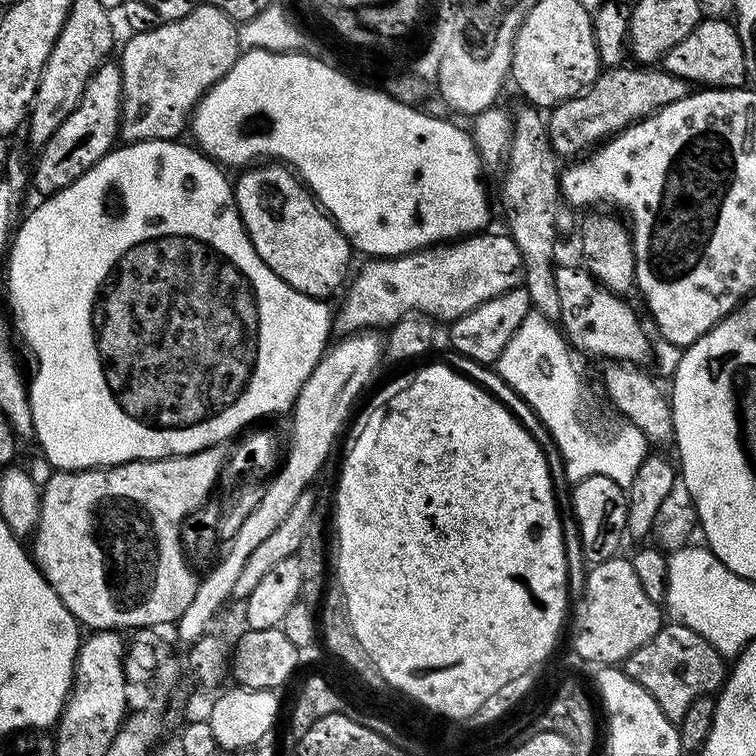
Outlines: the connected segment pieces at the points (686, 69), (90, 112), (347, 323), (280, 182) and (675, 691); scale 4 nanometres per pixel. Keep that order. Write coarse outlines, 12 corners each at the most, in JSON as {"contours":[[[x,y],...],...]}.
{"contours":[[[701,19],[662,66],[692,86],[749,83],[740,31]],[[120,65],[94,70],[74,114],[38,150],[30,184],[47,198],[112,151]],[[508,234],[372,258],[335,331],[451,322],[521,287]],[[279,162],[235,177],[258,258],[328,298],[354,249],[308,185]],[[665,623],[622,662],[673,722],[726,679],[726,660]]]}

